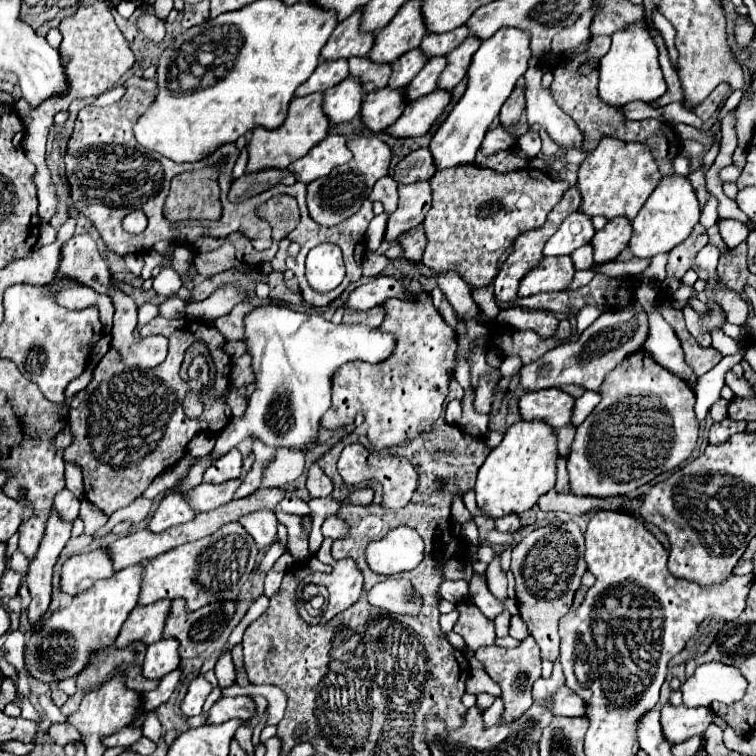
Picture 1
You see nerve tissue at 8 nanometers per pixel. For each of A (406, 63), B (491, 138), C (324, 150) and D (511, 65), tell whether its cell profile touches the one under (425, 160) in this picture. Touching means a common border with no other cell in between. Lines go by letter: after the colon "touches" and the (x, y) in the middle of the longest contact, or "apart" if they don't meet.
A: apart
B: apart
C: apart
D: touches (433, 158)

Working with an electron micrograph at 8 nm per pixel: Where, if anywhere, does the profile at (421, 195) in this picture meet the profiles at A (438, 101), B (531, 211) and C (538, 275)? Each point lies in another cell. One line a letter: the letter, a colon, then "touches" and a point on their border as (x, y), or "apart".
A: apart
B: touches (430, 201)
C: apart

